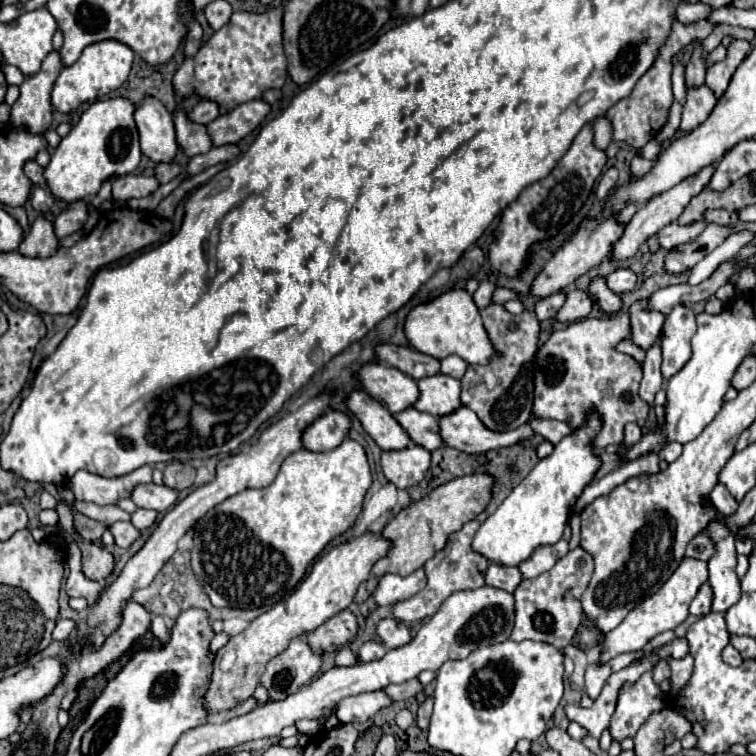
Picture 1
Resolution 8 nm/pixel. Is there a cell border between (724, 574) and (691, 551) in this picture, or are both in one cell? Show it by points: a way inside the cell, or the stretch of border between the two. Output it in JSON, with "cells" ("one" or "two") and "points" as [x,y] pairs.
{"cells":"two","points":[[703,533],[706,534],[706,536],[709,536],[714,541],[715,544],[715,554],[710,558],[710,561],[708,563]]}

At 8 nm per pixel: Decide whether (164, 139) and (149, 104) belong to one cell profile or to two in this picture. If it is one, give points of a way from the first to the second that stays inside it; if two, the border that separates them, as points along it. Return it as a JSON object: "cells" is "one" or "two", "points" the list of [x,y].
{"cells":"one","points":[[155,123]]}

